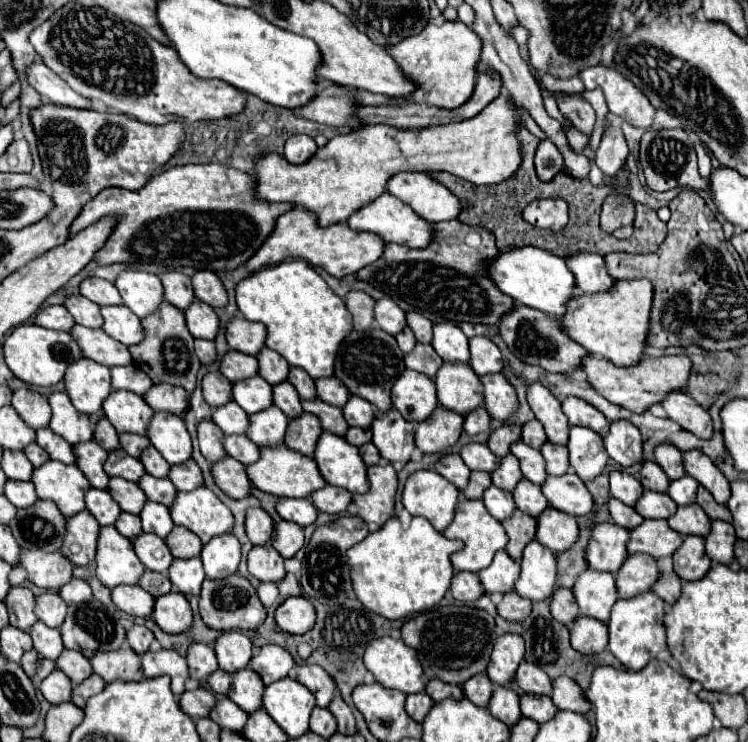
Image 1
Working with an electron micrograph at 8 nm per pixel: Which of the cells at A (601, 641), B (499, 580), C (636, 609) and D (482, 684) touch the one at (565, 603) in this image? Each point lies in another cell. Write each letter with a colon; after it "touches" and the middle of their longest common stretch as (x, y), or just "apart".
A: touches (573, 620)
B: apart
C: apart
D: apart

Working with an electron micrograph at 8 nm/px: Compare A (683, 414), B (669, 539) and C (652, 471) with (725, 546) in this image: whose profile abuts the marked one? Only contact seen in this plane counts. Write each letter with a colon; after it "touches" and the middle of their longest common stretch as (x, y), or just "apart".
A: apart
B: apart
C: apart

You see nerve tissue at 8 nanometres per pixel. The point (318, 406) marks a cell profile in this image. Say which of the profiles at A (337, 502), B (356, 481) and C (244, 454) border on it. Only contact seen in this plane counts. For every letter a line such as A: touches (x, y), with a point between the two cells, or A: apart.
A: apart
B: touches (333, 433)
C: apart

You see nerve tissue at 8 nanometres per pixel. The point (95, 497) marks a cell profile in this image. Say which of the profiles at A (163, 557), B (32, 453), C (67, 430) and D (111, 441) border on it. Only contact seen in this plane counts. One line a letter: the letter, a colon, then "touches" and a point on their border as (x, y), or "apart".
A: apart
B: apart
C: apart
D: apart

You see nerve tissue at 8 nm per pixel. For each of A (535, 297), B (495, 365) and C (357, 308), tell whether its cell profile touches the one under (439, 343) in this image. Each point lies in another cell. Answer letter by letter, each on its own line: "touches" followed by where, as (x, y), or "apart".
A: apart
B: touches (468, 351)
C: apart

